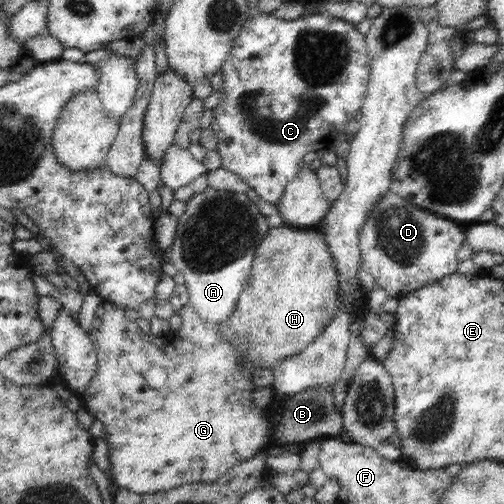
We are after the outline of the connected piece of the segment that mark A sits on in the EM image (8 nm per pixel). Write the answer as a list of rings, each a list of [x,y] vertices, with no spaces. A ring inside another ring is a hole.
[[[209,186],[201,193],[194,194],[187,201],[184,214],[178,219],[176,236],[170,246],[170,262],[178,273],[183,274],[189,290],[188,306],[197,312],[199,318],[216,326],[232,315],[238,298],[253,267],[256,247],[269,231],[266,217],[260,213],[256,203],[243,200],[232,193],[221,193]]]

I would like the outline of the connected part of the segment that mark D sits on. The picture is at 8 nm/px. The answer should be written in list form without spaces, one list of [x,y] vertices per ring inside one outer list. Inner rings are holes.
[[[392,191],[386,192],[368,213],[370,216],[358,232],[358,247],[361,250],[363,266],[375,278],[375,283],[386,290],[387,298],[401,299],[410,292],[455,272],[456,253],[463,246],[466,224],[418,208]]]

